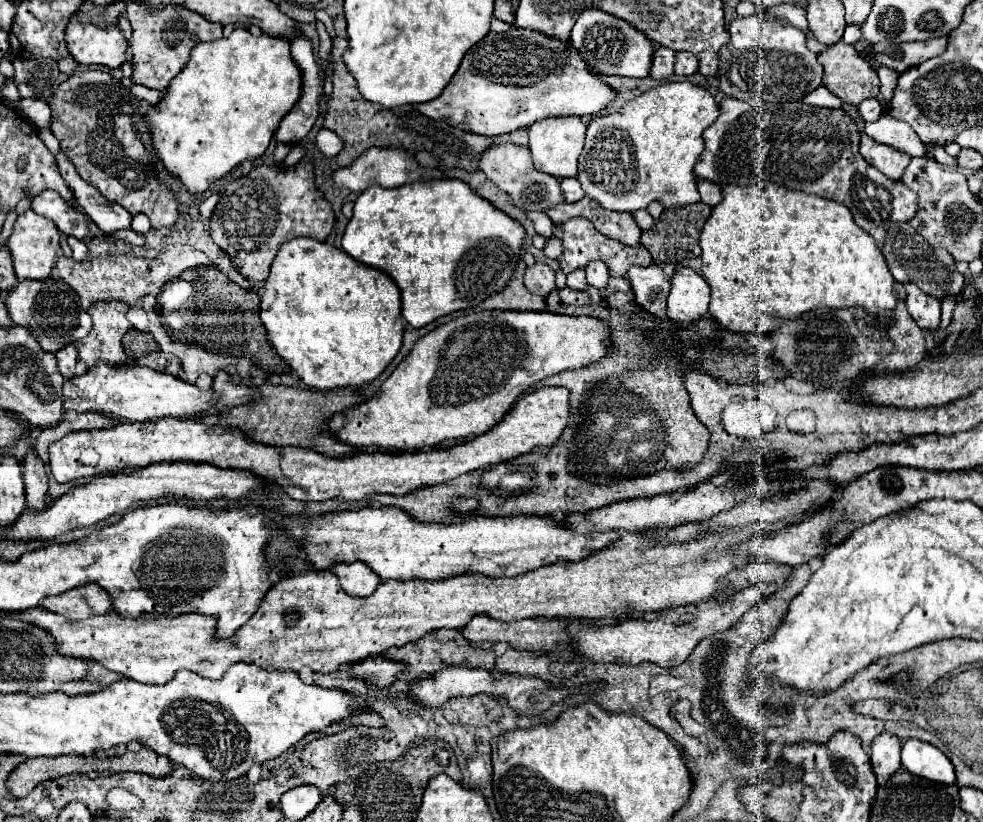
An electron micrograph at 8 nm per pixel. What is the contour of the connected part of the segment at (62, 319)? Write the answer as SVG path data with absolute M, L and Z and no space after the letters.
M45 278L45 280L23 280L13 290L5 294L5 306L15 324L21 324L33 332L41 348L47 352L57 352L65 344L75 344L89 334L91 320L89 314L81 308L77 292L67 286L63 280Z

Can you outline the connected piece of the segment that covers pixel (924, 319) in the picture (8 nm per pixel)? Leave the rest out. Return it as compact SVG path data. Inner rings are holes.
M905 282L903 286L905 286L905 292L907 292L905 304L907 304L907 310L913 316L913 320L921 328L935 330L941 322L941 300L925 294L919 286L915 286L911 282Z

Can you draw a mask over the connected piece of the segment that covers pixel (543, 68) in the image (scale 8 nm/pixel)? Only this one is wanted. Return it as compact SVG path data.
M511 28L503 34L489 32L481 42L477 42L461 60L459 70L447 84L447 88L431 102L417 104L415 108L433 118L443 120L453 126L459 126L463 130L483 134L483 136L497 136L505 132L515 132L519 128L531 126L533 122L549 116L595 116L611 106L611 102L617 98L617 90L613 90L589 64L581 58L581 54L573 48L573 44L567 40L557 40L551 36L545 36L539 30L529 28Z

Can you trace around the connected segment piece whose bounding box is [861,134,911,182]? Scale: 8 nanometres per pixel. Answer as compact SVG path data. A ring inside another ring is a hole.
M861 134L861 156L875 166L877 170L881 170L887 178L891 180L901 180L907 164L911 162L911 158L905 152L899 152L897 148L873 142L871 136Z

